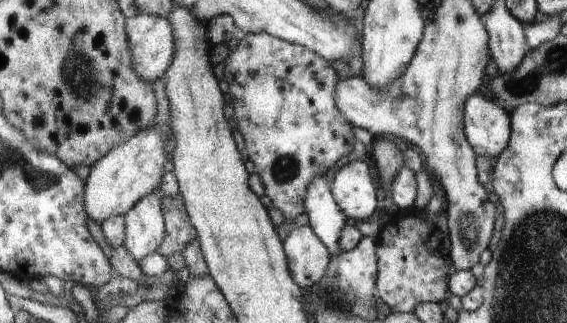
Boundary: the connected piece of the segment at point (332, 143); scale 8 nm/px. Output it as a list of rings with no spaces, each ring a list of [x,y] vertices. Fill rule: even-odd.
[[[266,32],[246,34],[238,47],[233,49],[224,74],[230,87],[232,107],[236,109],[234,119],[243,149],[256,166],[256,173],[262,179],[265,194],[270,197],[273,207],[282,213],[285,222],[291,223],[305,213],[306,191],[314,177],[324,175],[332,165],[352,151],[352,124],[344,119],[334,99],[334,89],[340,77],[332,64],[322,59],[317,52]]]

